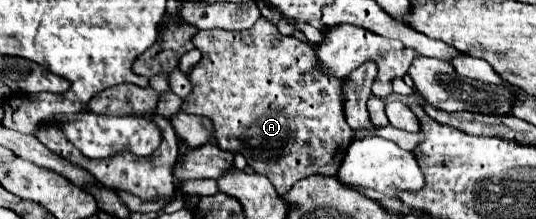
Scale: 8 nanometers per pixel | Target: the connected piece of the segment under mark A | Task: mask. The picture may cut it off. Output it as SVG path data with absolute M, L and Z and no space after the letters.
M258 19L258 23L246 31L198 31L192 41L196 49L200 49L202 59L186 75L192 93L182 99L182 109L212 121L212 137L220 149L226 151L226 147L234 147L236 153L242 153L248 165L256 173L266 175L280 195L284 195L296 181L310 175L336 175L354 135L344 119L344 107L340 107L340 83L344 81L328 79L328 75L316 71L316 55L312 55L308 43L292 35L280 35L280 31L266 19Z

